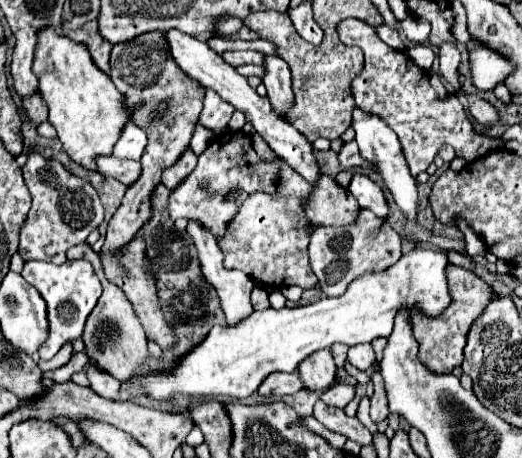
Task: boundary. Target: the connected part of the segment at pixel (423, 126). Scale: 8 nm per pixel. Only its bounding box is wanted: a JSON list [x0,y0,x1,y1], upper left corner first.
[338,21,504,177]

